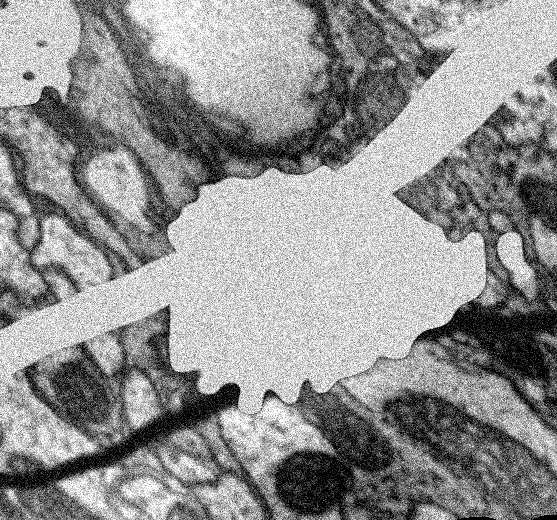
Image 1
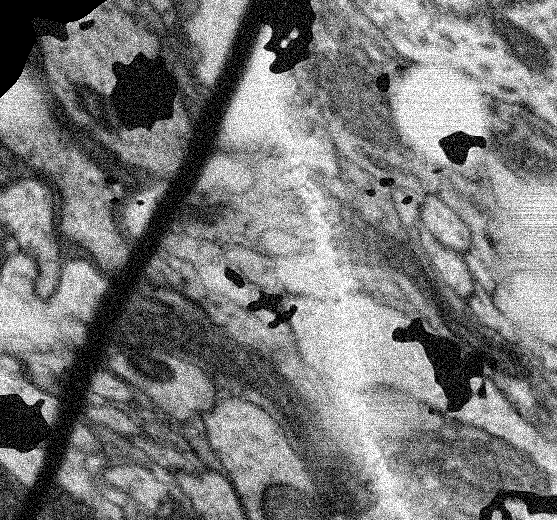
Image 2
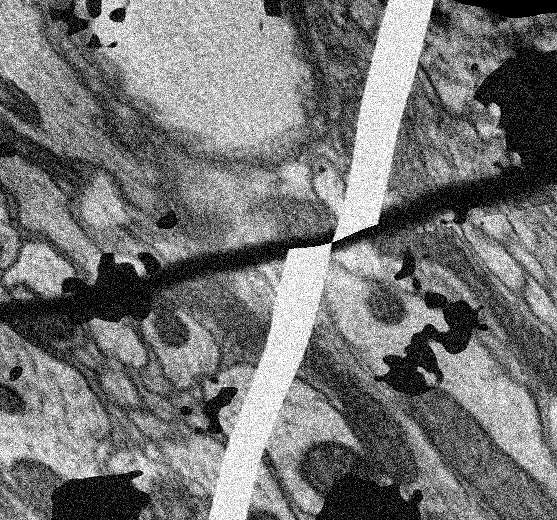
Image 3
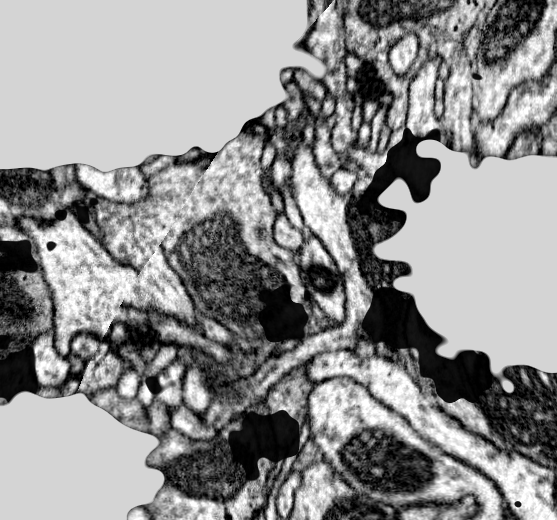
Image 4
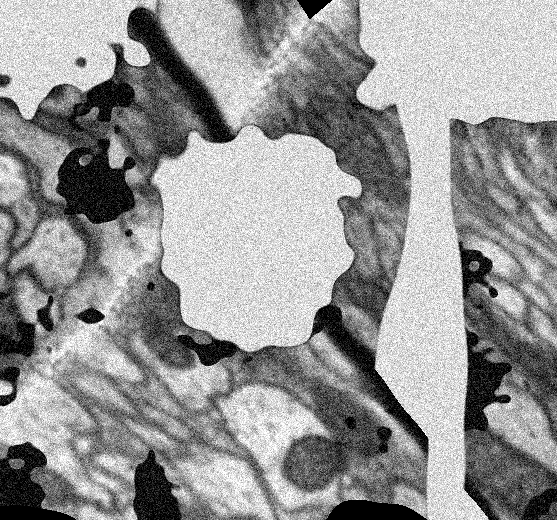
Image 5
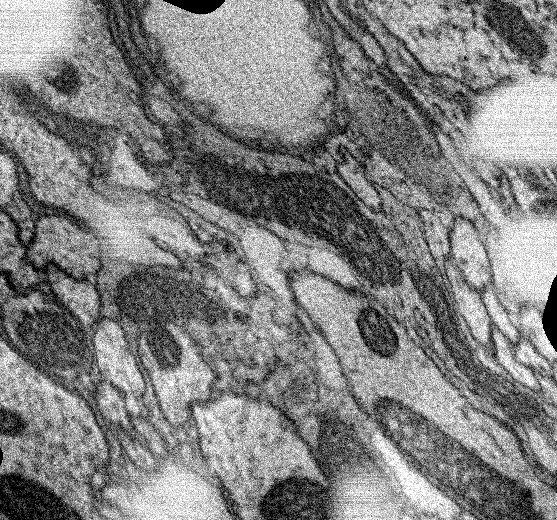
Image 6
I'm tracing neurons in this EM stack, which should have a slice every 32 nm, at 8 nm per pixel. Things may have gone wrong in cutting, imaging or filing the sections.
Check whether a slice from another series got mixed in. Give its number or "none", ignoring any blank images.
4

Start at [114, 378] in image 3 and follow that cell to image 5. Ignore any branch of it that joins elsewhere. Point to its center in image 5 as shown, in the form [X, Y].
[102, 391]

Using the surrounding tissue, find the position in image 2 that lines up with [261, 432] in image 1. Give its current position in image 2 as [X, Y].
[248, 449]

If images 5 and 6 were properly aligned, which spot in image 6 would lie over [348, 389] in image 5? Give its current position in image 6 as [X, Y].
[363, 423]

